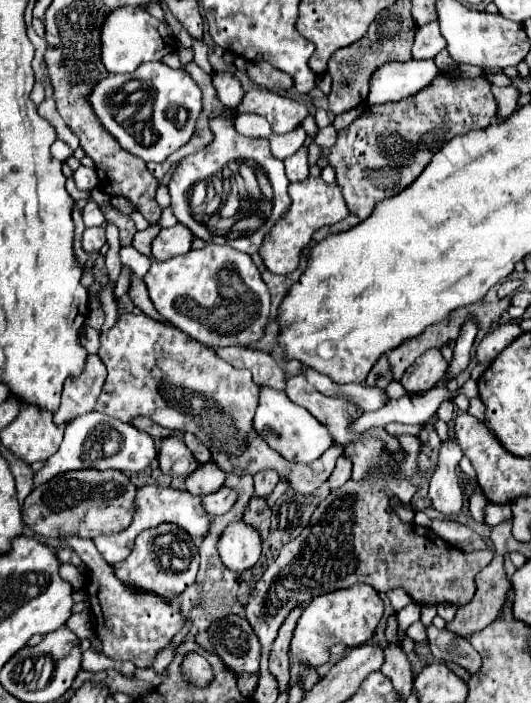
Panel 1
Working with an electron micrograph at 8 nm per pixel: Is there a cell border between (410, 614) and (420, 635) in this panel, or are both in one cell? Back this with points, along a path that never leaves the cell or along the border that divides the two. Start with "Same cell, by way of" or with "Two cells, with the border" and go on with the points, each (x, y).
Two cells, with the border (404, 634), (405, 630), (408, 629), (410, 625), (413, 625), (414, 623), (416, 623), (416, 621), (420, 620)

